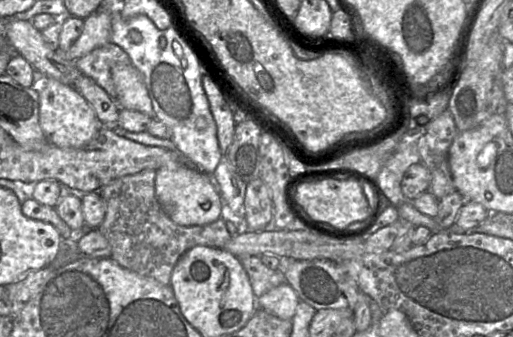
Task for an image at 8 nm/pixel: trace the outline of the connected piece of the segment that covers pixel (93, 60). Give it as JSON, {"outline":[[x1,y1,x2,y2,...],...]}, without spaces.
{"outline":[[109,42,74,63,81,74,94,80,115,100,116,91,111,77,111,68,116,64,131,64,131,60,121,47]]}

